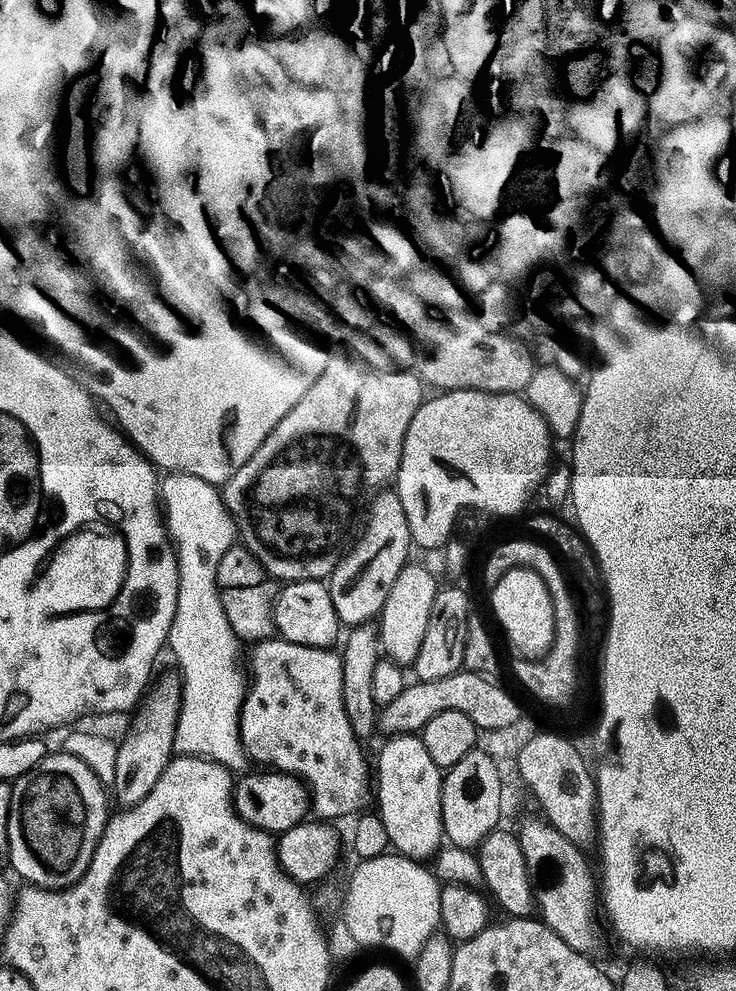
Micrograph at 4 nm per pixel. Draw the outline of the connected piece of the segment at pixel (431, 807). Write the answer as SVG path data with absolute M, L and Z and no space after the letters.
M392 734L385 740L388 741L381 746L380 757L374 760L374 804L376 800L375 807L382 818L382 823L386 825L386 834L390 834L391 847L401 856L424 862L440 851L444 840L442 794L440 793L442 770L436 765L434 758L426 754L426 746L419 735Z

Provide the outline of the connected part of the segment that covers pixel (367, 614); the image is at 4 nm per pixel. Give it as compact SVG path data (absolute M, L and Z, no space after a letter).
M395 491L379 492L366 513L366 523L362 531L348 551L344 553L344 557L340 559L338 566L327 581L328 593L334 602L334 610L338 614L341 625L366 624L379 617L382 606L386 602L386 594L390 594L390 586L394 586L394 578L398 578L404 565L409 563L408 551L413 551L413 548L410 526L406 522L406 510L402 510L402 502L397 498Z

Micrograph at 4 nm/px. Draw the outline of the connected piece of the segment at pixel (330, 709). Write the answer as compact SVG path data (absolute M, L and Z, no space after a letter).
M269 638L251 645L252 648L252 680L247 685L244 693L244 702L240 706L240 714L238 717L238 731L240 733L240 742L243 751L248 751L248 756L252 760L257 760L257 765L267 766L269 769L286 772L294 775L299 780L303 780L309 792L311 792L311 811L315 813L319 819L325 822L336 822L339 816L344 816L348 812L348 808L356 808L360 810L365 807L364 804L370 800L370 760L364 757L361 741L356 739L354 730L350 730L350 718L346 718L346 710L344 709L344 698L342 696L342 672L343 672L343 655L339 651L332 648L315 648L314 646L302 646L295 644L283 638Z

